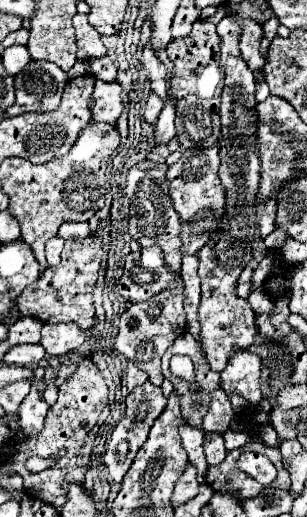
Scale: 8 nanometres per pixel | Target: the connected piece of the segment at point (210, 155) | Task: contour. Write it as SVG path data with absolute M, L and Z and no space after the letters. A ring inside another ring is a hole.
M218 146L184 150L182 158L176 164L168 166L166 180L176 214L182 220L180 240L184 244L184 254L198 256L200 248L208 242L210 234L218 228L218 220L224 214L224 188L218 178L218 166L220 166Z

